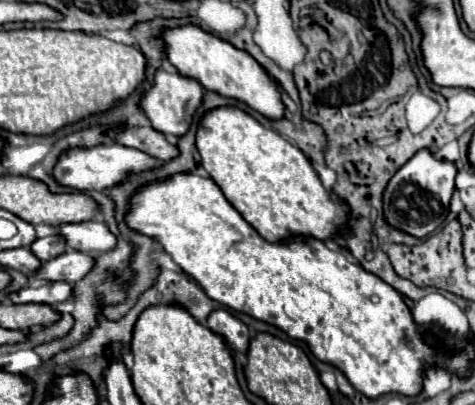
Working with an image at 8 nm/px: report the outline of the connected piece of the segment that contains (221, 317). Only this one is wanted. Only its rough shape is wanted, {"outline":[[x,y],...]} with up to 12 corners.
{"outline":[[224,309],[212,311],[208,327],[228,347],[248,351],[250,331]]}

